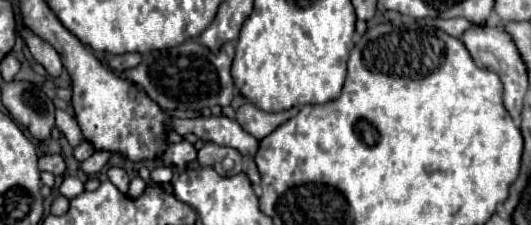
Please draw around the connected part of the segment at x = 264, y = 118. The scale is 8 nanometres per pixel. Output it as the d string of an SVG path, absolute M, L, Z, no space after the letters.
M245 102L241 108L237 108L237 122L253 134L257 140L265 138L269 132L273 132L277 126L281 126L285 120L293 118L299 112L299 108L283 110L283 112L265 112L259 110L255 104Z

